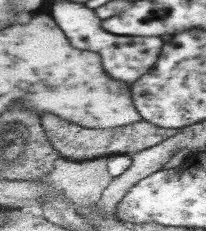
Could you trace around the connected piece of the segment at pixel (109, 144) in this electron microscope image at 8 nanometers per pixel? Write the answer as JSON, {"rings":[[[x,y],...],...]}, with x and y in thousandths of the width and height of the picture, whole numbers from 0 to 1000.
{"rings":[[[257,489],[209,498],[209,550],[238,589],[243,615],[262,641],[286,654],[301,680],[354,697],[413,697],[413,688],[471,688],[471,680],[539,675],[549,667],[641,667],[684,645],[723,645],[796,602],[840,593],[869,576],[874,558],[811,558],[772,550],[714,519],[684,519],[665,532],[617,541],[617,550],[573,550],[558,558],[422,558],[393,541],[364,541],[330,515],[296,515]]]}

